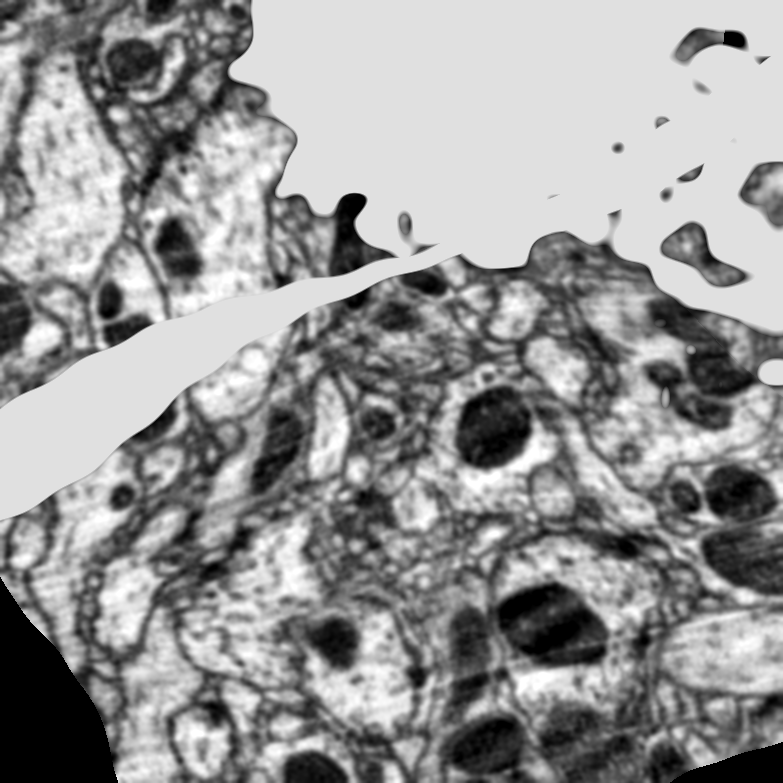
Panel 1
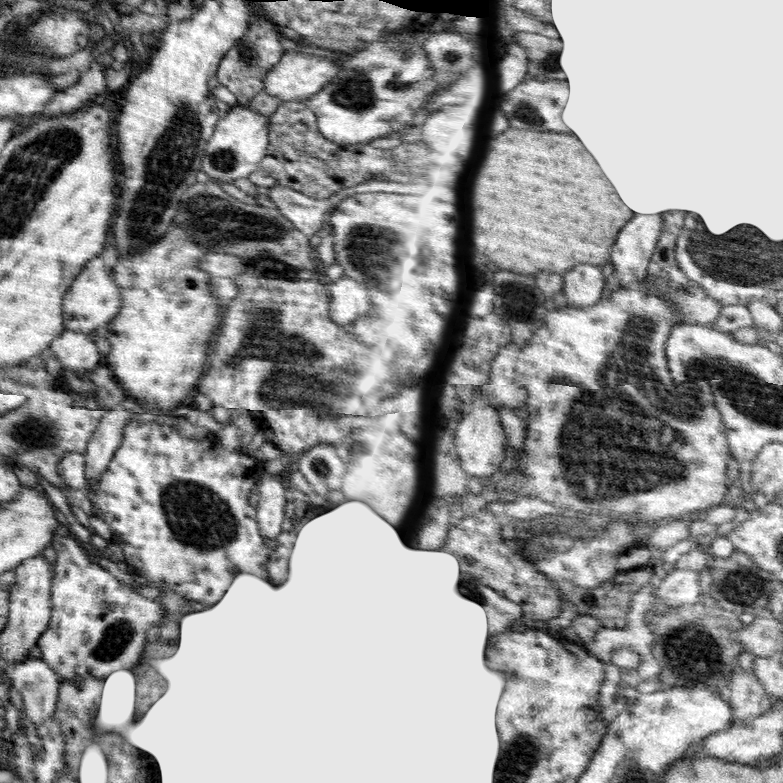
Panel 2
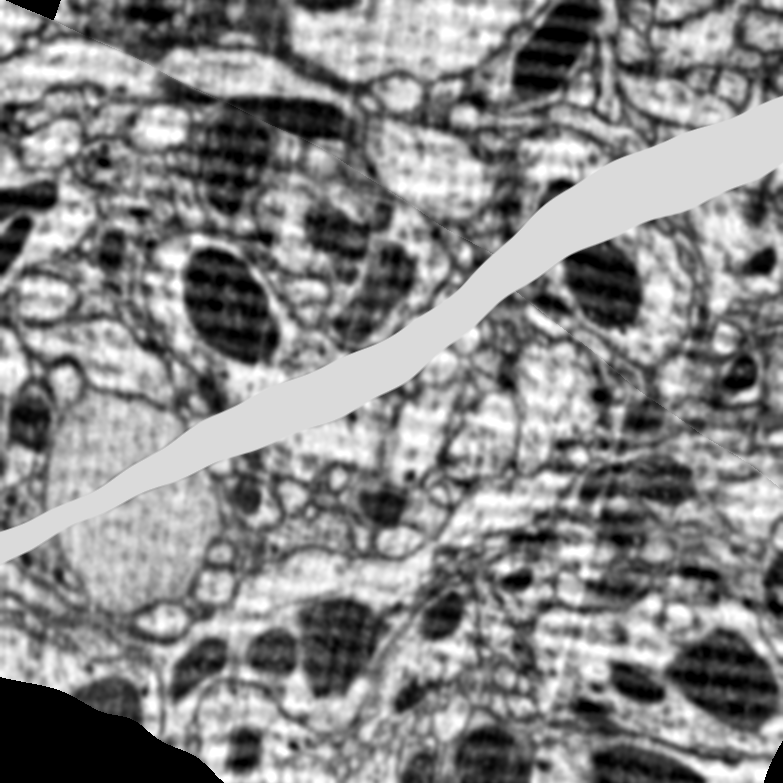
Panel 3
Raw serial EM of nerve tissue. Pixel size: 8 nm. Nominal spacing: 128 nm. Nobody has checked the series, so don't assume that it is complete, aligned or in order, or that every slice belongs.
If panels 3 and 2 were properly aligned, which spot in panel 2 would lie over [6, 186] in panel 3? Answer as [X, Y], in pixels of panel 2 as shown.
[341, 63]

